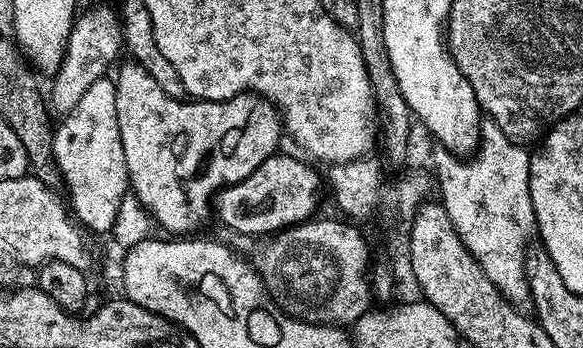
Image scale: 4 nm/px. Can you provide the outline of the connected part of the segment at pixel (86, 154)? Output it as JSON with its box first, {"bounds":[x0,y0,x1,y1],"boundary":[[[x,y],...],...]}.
{"bounds":[53,77,129,233],"boundary":[[[99,77],[54,129],[53,154],[62,174],[74,217],[88,230],[110,233],[119,206],[129,192],[129,173],[123,156],[116,111],[114,81]]]}

